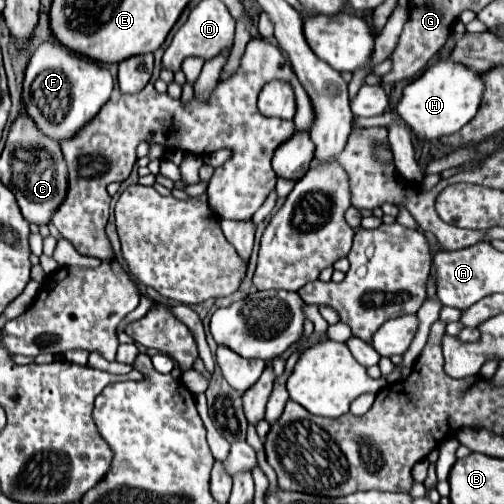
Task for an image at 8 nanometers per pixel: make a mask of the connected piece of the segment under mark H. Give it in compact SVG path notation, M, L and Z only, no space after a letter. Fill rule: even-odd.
M446 59L430 65L420 77L416 77L412 83L404 87L396 111L418 139L434 141L444 135L452 135L460 131L476 115L482 101L482 93L484 89L482 89L480 73Z

